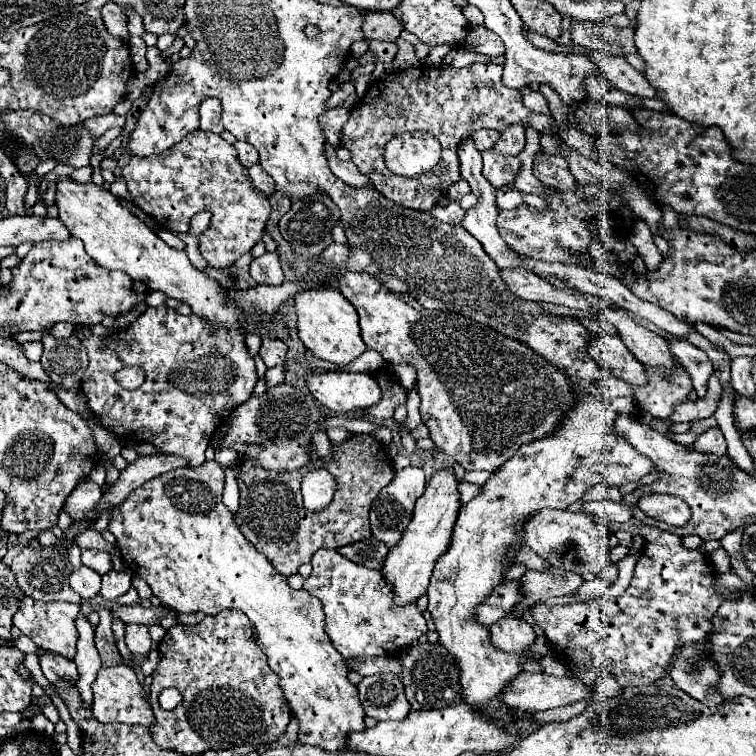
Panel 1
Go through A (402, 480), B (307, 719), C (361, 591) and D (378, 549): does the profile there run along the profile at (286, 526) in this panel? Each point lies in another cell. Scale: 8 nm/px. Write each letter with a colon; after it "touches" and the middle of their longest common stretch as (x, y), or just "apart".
A: touches (375, 499)
B: touches (257, 549)
C: touches (320, 548)
D: touches (354, 542)

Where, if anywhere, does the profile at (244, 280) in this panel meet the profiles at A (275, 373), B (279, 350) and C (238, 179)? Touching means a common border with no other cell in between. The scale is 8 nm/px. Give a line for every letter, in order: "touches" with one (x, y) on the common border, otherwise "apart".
A: apart
B: apart
C: touches (231, 265)

